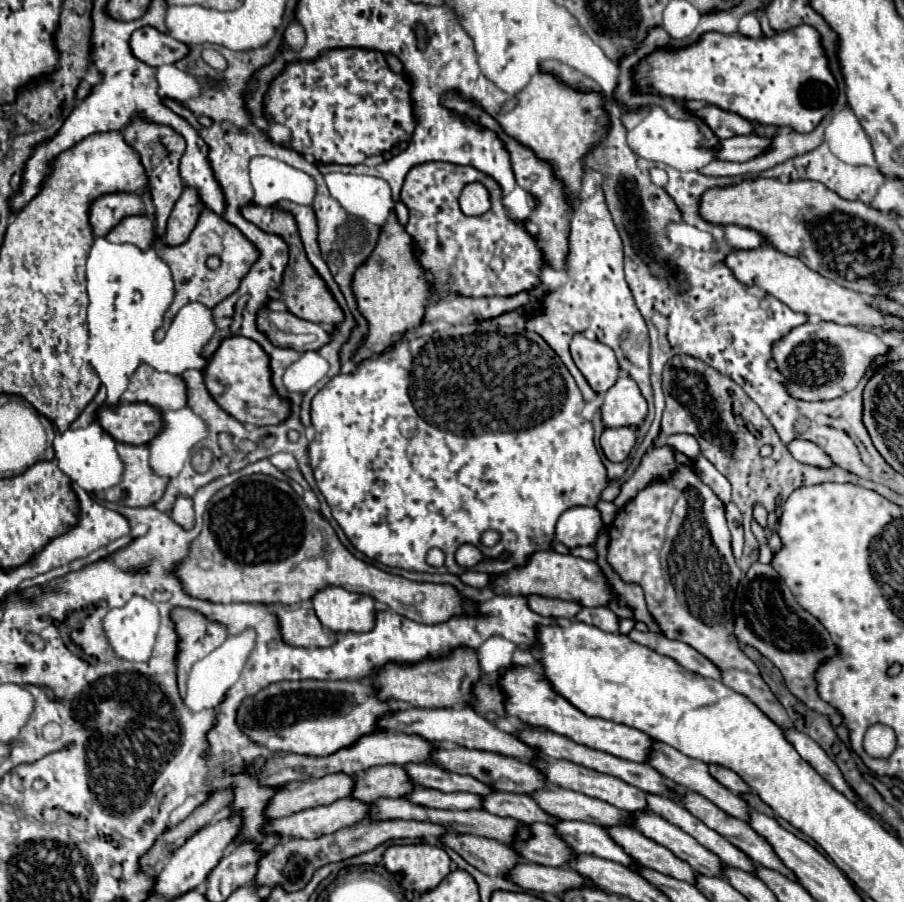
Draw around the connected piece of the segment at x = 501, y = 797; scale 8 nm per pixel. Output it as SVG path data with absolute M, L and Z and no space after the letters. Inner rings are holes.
M492 790L488 796L482 796L482 808L496 816L508 816L524 824L532 822L556 822L554 816L548 816L538 808L538 804L528 794L510 794Z

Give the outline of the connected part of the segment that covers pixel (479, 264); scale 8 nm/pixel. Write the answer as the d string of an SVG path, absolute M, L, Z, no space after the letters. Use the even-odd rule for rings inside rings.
M426 162L408 172L400 200L410 212L406 232L414 242L416 260L420 260L424 272L430 274L428 284L438 298L446 294L472 298L514 296L540 284L544 258L536 238L524 230L522 222L510 218L502 204L500 184L490 176L472 166ZM470 182L480 182L490 192L492 208L482 216L464 216L458 206L458 196ZM494 258L500 258L500 264L490 264ZM450 278L454 278L454 282L450 282ZM436 284L442 284L442 288Z

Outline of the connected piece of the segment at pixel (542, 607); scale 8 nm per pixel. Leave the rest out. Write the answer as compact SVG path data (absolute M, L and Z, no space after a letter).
M528 596L528 606L540 616L554 616L554 618L568 618L568 620L574 620L582 608L580 602L546 598L546 596Z

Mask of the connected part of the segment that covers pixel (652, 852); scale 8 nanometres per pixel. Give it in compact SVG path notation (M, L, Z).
M616 826L608 828L608 834L612 836L612 840L616 840L616 844L620 844L620 848L624 848L624 852L628 852L628 856L632 856L642 866L694 884L696 872L686 862L678 860L668 848L656 844L654 840L648 840L638 830L630 826Z

